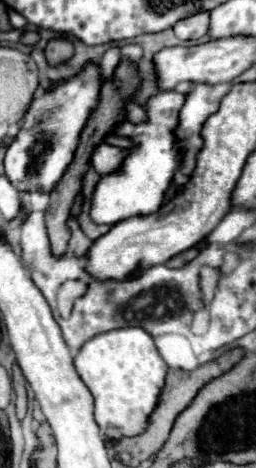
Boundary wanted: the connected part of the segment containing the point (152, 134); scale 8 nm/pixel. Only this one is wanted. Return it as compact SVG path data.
M173 90L161 92L161 94L157 94L149 100L149 104L147 104L149 122L139 124L139 132L131 138L135 142L135 146L129 148L129 156L123 162L123 170L117 172L117 174L103 176L101 182L95 188L95 194L93 194L93 200L91 200L91 218L93 218L93 222L97 222L97 224L117 224L125 218L153 214L161 208L163 198L165 198L165 190L169 188L169 184L173 180L173 174L175 174L175 168L177 168L177 158L179 158L177 148L179 146L177 146L173 130L179 122L179 108L183 106L183 100L185 100L185 96L179 94L179 92L173 92Z

